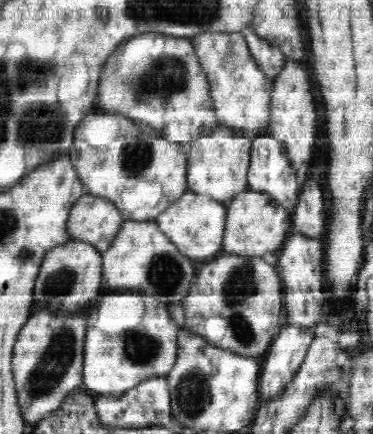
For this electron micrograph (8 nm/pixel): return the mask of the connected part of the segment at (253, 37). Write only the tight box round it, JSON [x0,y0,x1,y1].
[242,26,286,81]

